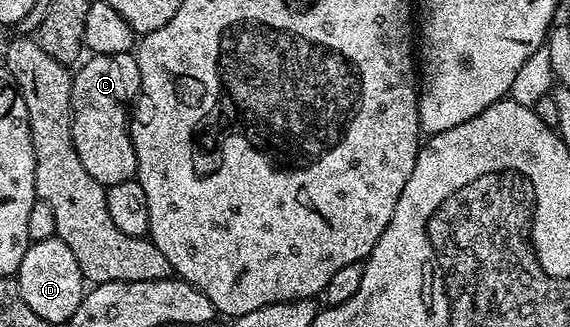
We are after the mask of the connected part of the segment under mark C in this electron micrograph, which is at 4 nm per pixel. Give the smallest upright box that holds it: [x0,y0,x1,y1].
[71,52,141,187]

